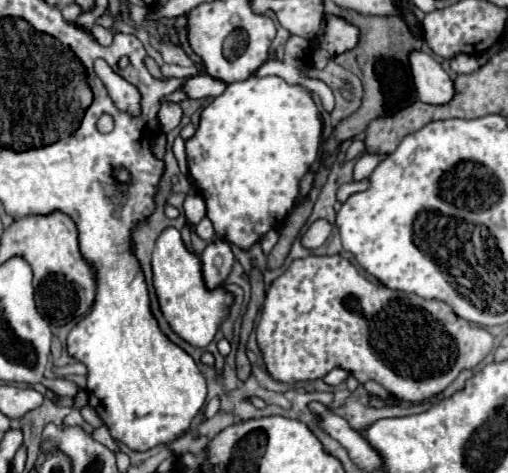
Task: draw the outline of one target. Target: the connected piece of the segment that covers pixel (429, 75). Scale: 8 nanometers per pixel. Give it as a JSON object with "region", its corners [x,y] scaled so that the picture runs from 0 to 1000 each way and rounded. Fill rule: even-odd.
{"region":[[[809,108],[805,137],[809,137],[817,192],[833,218],[872,222],[888,209],[892,171],[848,116],[833,108]]]}

